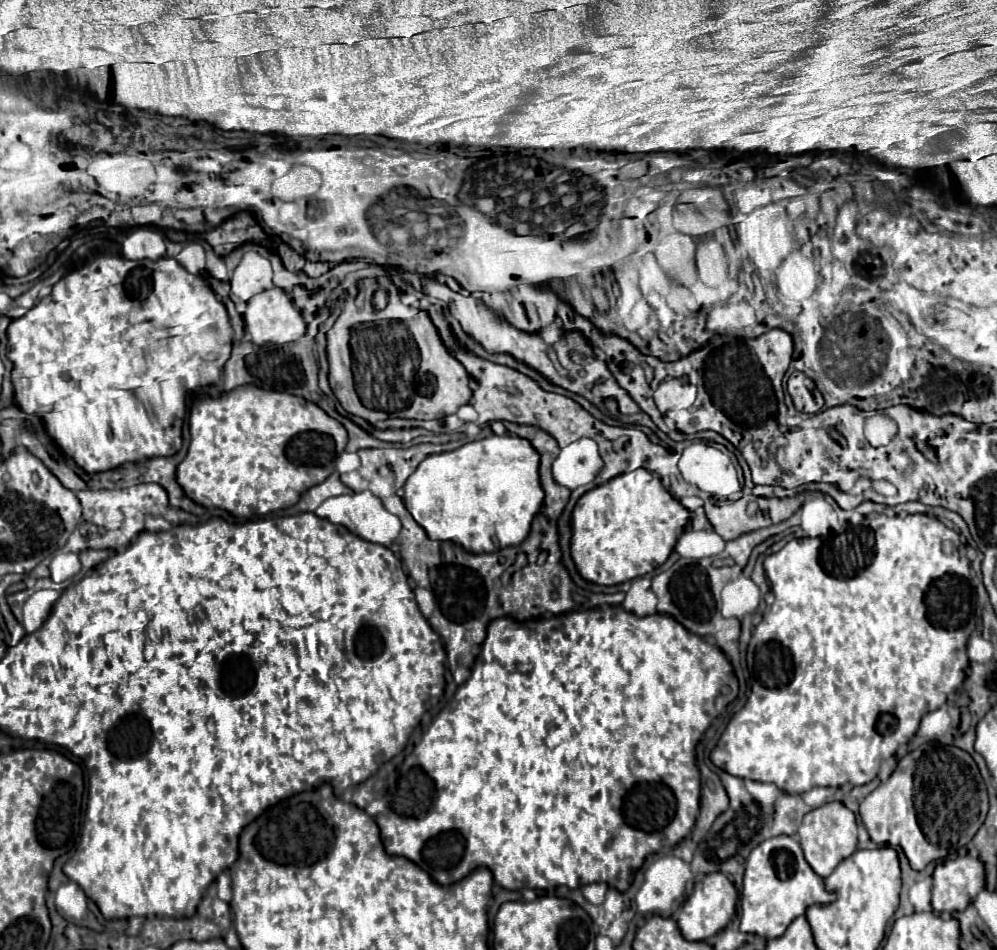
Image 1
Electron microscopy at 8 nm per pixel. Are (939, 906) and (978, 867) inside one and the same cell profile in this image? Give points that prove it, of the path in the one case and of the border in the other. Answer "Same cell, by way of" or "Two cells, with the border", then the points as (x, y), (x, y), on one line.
Same cell, by way of (938, 880), (953, 867)

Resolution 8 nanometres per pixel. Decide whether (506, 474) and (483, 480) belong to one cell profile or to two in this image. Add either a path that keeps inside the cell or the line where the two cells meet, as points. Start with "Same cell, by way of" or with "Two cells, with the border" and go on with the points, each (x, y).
Same cell, by way of (495, 476)

